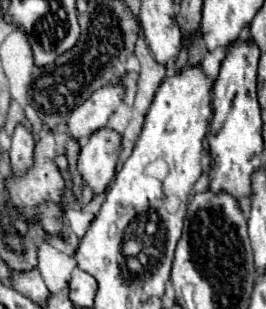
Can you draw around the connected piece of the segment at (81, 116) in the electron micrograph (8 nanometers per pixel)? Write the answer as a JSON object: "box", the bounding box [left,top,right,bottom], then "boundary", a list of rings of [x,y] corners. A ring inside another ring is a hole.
{"box":[68,82,126,140],"boundary":[[[122,82],[108,84],[100,90],[96,90],[80,108],[76,108],[68,120],[70,136],[74,140],[82,140],[90,136],[92,132],[104,128],[108,124],[108,118],[118,108],[118,104],[124,100],[126,88]]]}

